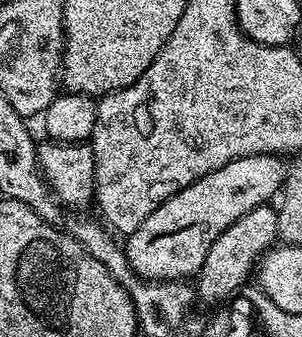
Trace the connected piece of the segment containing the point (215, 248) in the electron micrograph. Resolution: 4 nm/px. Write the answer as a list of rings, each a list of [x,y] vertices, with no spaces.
[[[271,205],[254,208],[246,212],[246,216],[234,220],[234,224],[210,244],[210,252],[206,252],[206,260],[194,282],[195,293],[199,297],[201,294],[208,302],[227,303],[251,274],[253,277],[264,251],[277,241],[277,232],[278,216]]]

